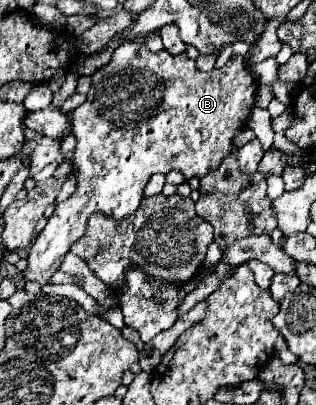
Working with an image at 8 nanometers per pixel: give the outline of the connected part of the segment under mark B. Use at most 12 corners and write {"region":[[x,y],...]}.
{"region":[[119,45],[73,113],[79,185],[31,245],[49,283],[91,213],[133,215],[151,175],[231,153],[243,57]]}

